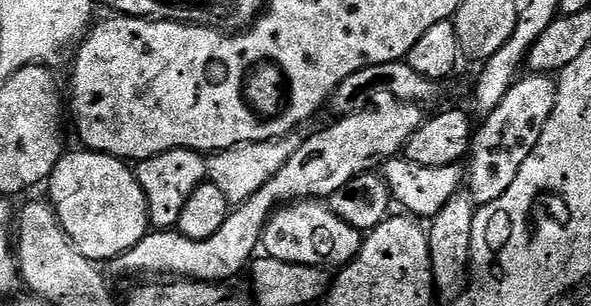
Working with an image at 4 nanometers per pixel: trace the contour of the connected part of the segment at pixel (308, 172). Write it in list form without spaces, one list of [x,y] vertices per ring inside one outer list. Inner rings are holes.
[[[384,100],[379,104],[373,104],[366,110],[360,110],[357,114],[345,114],[333,126],[328,126],[325,130],[320,130],[317,134],[308,134],[304,142],[274,172],[270,180],[258,192],[254,192],[245,200],[239,203],[229,213],[226,224],[214,232],[214,236],[206,236],[206,240],[194,240],[190,236],[180,233],[176,228],[160,228],[155,232],[150,232],[134,248],[130,248],[125,254],[115,259],[114,266],[120,270],[125,270],[128,274],[148,274],[144,276],[181,276],[200,282],[218,282],[227,283],[227,278],[232,278],[235,274],[245,273],[246,267],[253,261],[258,247],[261,245],[261,238],[264,232],[264,226],[267,224],[274,210],[287,204],[294,203],[299,199],[328,200],[332,195],[337,194],[354,176],[366,174],[383,167],[385,162],[397,157],[407,147],[408,142],[418,132],[418,128],[426,121],[426,114],[423,114],[421,107],[414,102],[397,102],[395,100]]]

